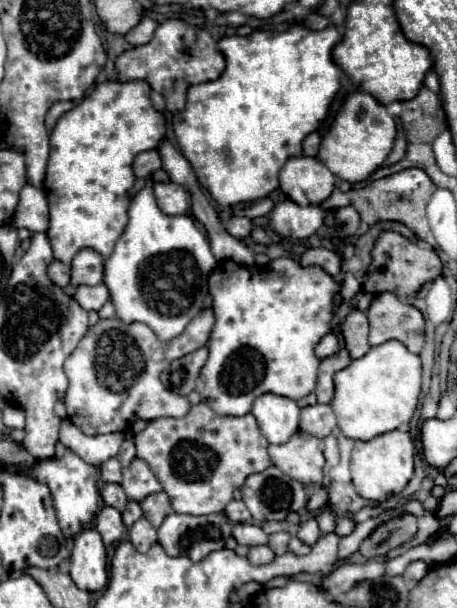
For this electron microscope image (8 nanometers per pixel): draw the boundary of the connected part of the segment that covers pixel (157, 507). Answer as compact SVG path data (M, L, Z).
M164 491L148 495L140 505L144 509L144 517L152 523L152 527L160 527L164 517L168 517L172 513L170 499L168 499L168 495Z

